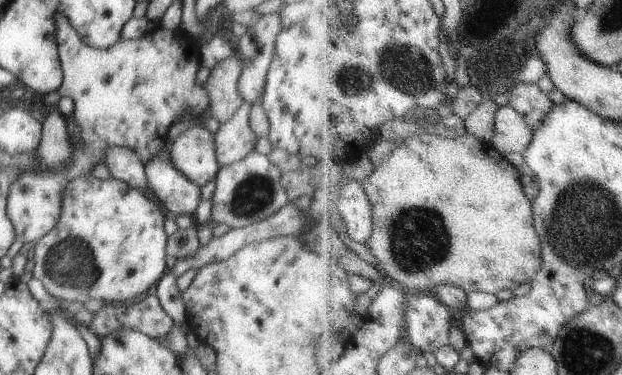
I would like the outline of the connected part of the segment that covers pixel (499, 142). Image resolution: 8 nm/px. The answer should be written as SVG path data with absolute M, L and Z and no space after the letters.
M502 106L496 115L496 135L492 144L502 153L524 154L531 147L534 129L513 106Z

